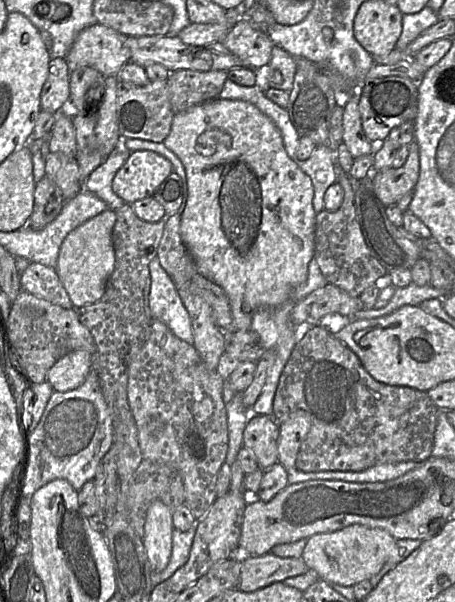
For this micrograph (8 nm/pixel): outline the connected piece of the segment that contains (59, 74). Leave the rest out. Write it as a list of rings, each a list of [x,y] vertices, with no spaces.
[[[65,58],[50,60],[47,79],[42,87],[40,106],[42,111],[54,114],[70,99],[70,70]]]

